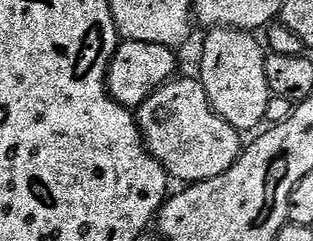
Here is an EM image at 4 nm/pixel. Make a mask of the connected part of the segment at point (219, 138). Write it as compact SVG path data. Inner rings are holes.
M180 79L169 80L156 92L151 92L140 105L138 123L140 133L144 135L144 144L152 156L165 168L173 181L195 182L218 178L222 174L226 174L226 170L230 170L230 166L234 166L234 162L240 157L242 151L241 133L237 132L234 126L230 126L230 122L226 122L214 111L211 102L208 100L206 90L200 84L199 79Z

